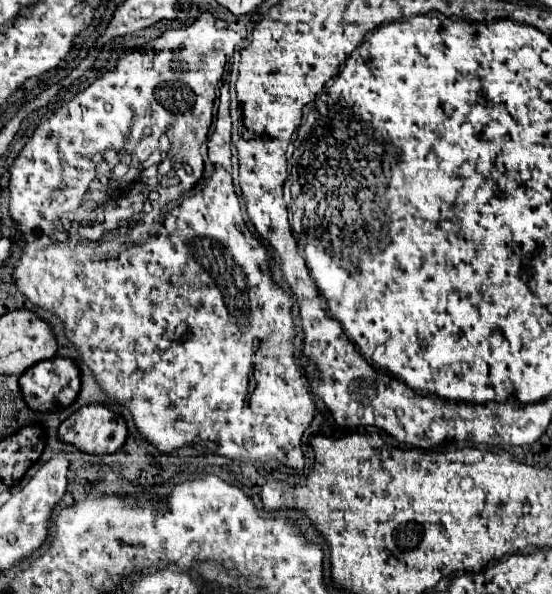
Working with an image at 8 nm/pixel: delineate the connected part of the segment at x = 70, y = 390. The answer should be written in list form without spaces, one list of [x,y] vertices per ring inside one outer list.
[[[68,357],[38,361],[20,375],[26,403],[36,411],[62,411],[80,393],[80,369]]]

